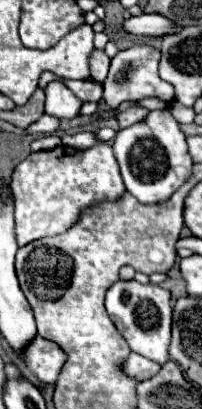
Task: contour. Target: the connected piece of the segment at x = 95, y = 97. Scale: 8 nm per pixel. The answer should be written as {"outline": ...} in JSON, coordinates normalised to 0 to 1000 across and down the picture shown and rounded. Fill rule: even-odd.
{"outline":[[[317,198],[386,242],[406,247],[495,247],[505,242],[505,208],[475,198]]]}

